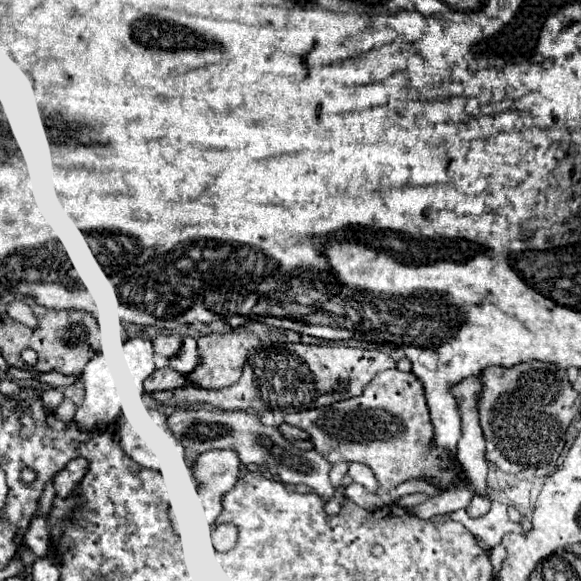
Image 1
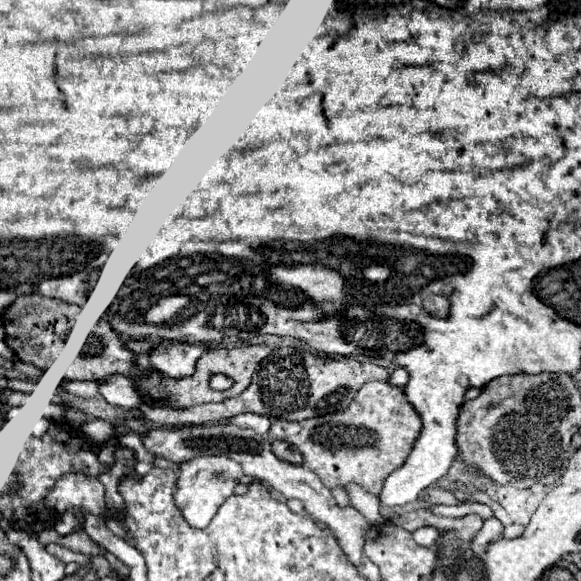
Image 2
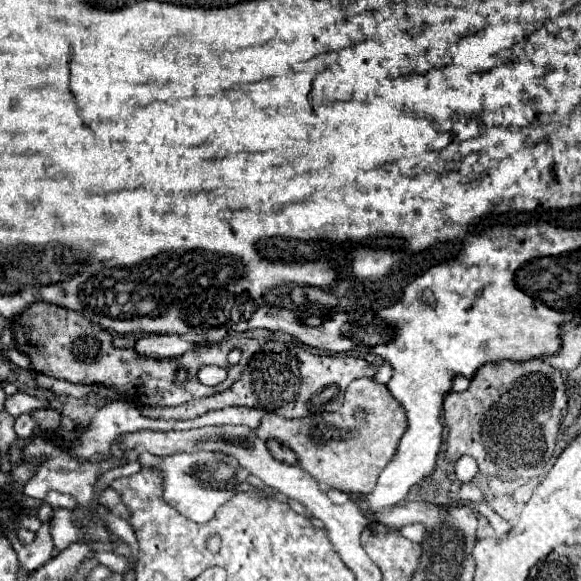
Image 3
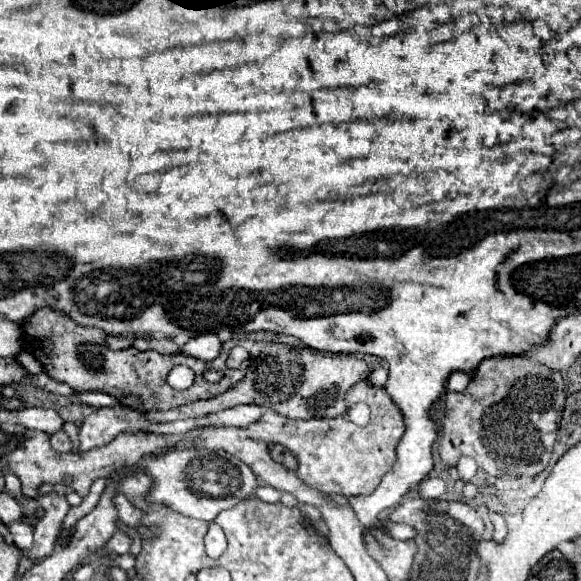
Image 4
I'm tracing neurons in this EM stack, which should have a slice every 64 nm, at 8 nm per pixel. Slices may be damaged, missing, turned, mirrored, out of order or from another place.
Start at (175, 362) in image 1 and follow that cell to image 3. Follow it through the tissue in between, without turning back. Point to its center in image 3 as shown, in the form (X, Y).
(153, 346)

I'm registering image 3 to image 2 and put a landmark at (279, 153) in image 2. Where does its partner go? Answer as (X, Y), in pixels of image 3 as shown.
(266, 145)

